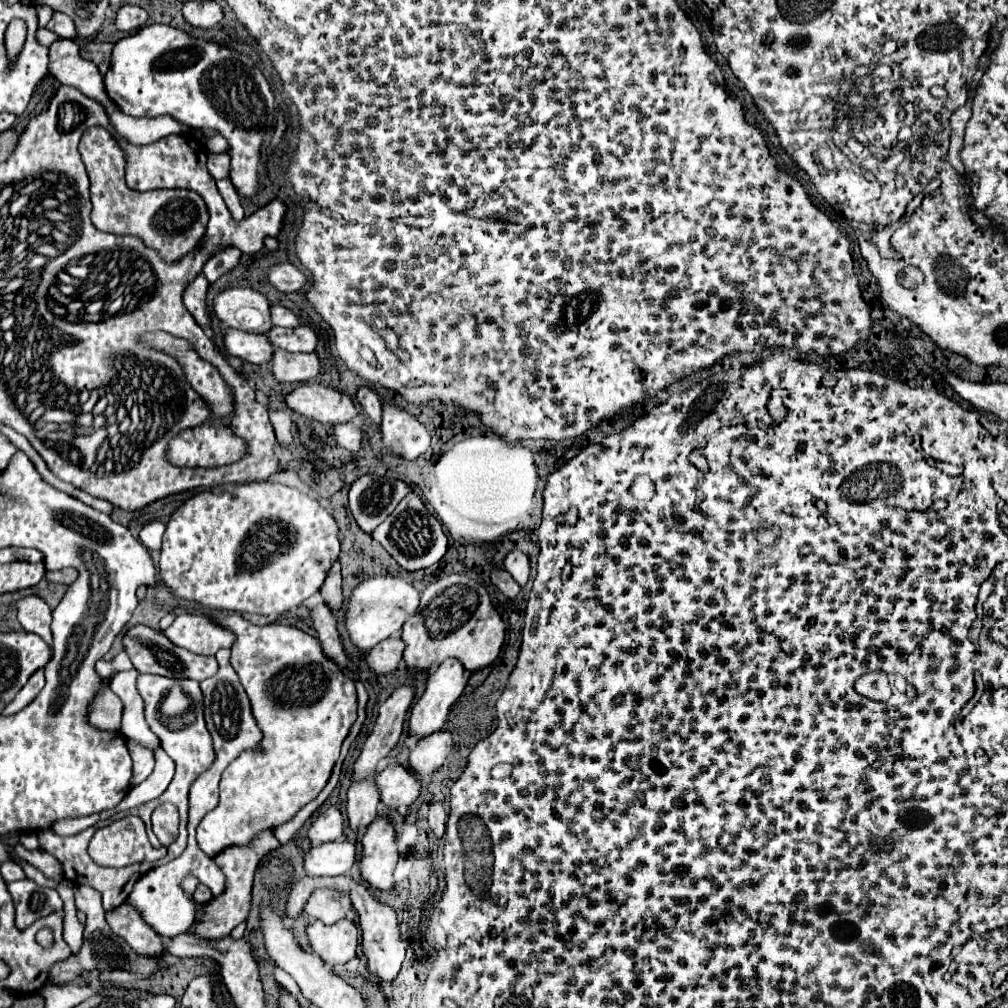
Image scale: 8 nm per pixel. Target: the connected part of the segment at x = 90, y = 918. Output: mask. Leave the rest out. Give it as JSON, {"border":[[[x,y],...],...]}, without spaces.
{"border":[[[87,885],[76,887],[75,905],[79,910],[83,910],[87,914],[87,924],[85,924],[85,934],[83,934],[83,946],[77,954],[71,954],[67,960],[59,960],[53,968],[51,968],[51,982],[61,985],[74,981],[81,974],[89,972],[89,970],[127,970],[127,972],[137,972],[141,976],[151,976],[157,968],[161,968],[167,960],[167,956],[159,956],[159,960],[151,960],[147,956],[139,956],[137,952],[131,952],[129,944],[123,944],[123,940],[119,940],[119,936],[115,936],[111,932],[111,928],[107,928],[107,920],[105,920],[105,910],[102,906],[101,894]]]}

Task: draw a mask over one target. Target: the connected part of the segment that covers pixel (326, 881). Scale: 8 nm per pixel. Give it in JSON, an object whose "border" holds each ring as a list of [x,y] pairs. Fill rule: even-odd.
{"border":[[[305,876],[297,884],[293,884],[293,888],[291,888],[291,894],[287,898],[287,916],[289,918],[297,918],[301,914],[305,902],[309,900],[311,892],[315,892],[317,888],[335,888],[335,890],[343,890],[343,892],[351,894],[353,906],[355,906],[355,910],[359,910],[359,926],[361,926],[361,932],[363,932],[363,942],[361,944],[363,944],[363,952],[367,956],[367,970],[377,974],[383,980],[395,980],[399,970],[401,970],[401,964],[405,960],[405,942],[401,940],[401,932],[399,932],[399,922],[397,922],[395,910],[387,902],[379,900],[379,896],[371,888],[367,888],[363,884],[357,884],[349,876],[335,876],[335,878],[311,878],[311,876]]]}

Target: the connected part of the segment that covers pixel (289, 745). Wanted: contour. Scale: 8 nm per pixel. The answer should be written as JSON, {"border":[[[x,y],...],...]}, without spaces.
{"border":[[[205,614],[205,616],[209,616],[211,620],[215,620],[217,624],[223,624],[223,628],[227,628],[229,632],[235,634],[235,644],[231,646],[231,666],[233,666],[233,670],[239,674],[239,680],[241,680],[241,684],[245,686],[245,690],[247,690],[247,694],[249,694],[251,708],[253,708],[253,716],[255,716],[255,720],[257,720],[257,724],[259,724],[259,728],[261,728],[261,732],[263,732],[263,742],[261,742],[261,748],[259,748],[259,750],[255,750],[255,752],[251,752],[251,750],[249,750],[249,752],[243,752],[237,760],[233,760],[233,762],[225,768],[223,778],[221,778],[221,798],[219,798],[219,804],[217,804],[215,810],[211,810],[211,812],[201,820],[201,824],[199,824],[199,828],[197,828],[197,842],[199,842],[201,850],[203,850],[205,854],[209,854],[209,856],[217,856],[219,852],[223,852],[223,850],[229,848],[229,846],[247,846],[247,844],[251,844],[251,840],[255,840],[255,836],[257,836],[259,832],[273,830],[273,828],[277,828],[277,826],[289,822],[305,804],[309,804],[311,800],[315,800],[315,798],[319,796],[319,792],[321,792],[321,790],[325,788],[325,784],[329,782],[329,776],[331,776],[333,766],[335,766],[335,762],[337,762],[337,758],[339,758],[339,752],[341,752],[341,744],[343,744],[343,740],[347,738],[349,728],[351,728],[353,722],[357,720],[357,692],[355,692],[355,682],[353,682],[349,676],[345,676],[335,662],[327,660],[327,656],[323,654],[323,648],[321,648],[319,640],[317,640],[313,634],[303,632],[303,630],[299,630],[299,628],[295,628],[295,626],[285,626],[285,624],[257,626],[257,624],[251,624],[249,620],[241,618],[239,614],[227,614],[227,616],[223,616],[223,614]]]}

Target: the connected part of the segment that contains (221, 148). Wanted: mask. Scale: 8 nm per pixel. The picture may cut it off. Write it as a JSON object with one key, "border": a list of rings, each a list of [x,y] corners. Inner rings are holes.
{"border":[[[216,134],[213,137],[210,137],[206,142],[206,148],[208,152],[219,152],[224,153],[227,152],[229,149],[229,144],[223,136],[220,134]]]}

